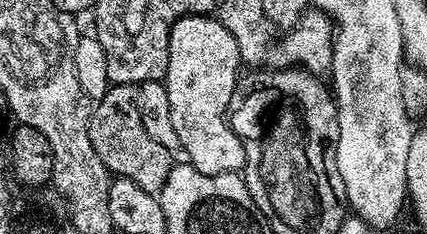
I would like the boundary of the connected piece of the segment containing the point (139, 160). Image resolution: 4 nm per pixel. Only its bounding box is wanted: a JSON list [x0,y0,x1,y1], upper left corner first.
[88,85,174,194]

